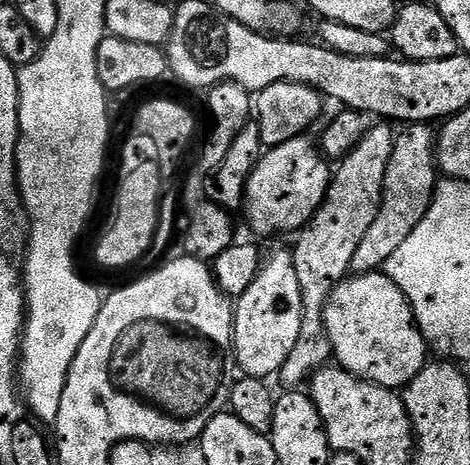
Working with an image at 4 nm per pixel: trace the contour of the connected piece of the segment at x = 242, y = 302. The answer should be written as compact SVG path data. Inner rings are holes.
M290 251L275 252L271 260L264 259L260 263L253 286L234 301L233 311L233 347L238 371L247 378L274 377L281 366L285 366L285 358L289 358L293 346L297 346L297 338L301 338L301 286L297 282L297 270Z

